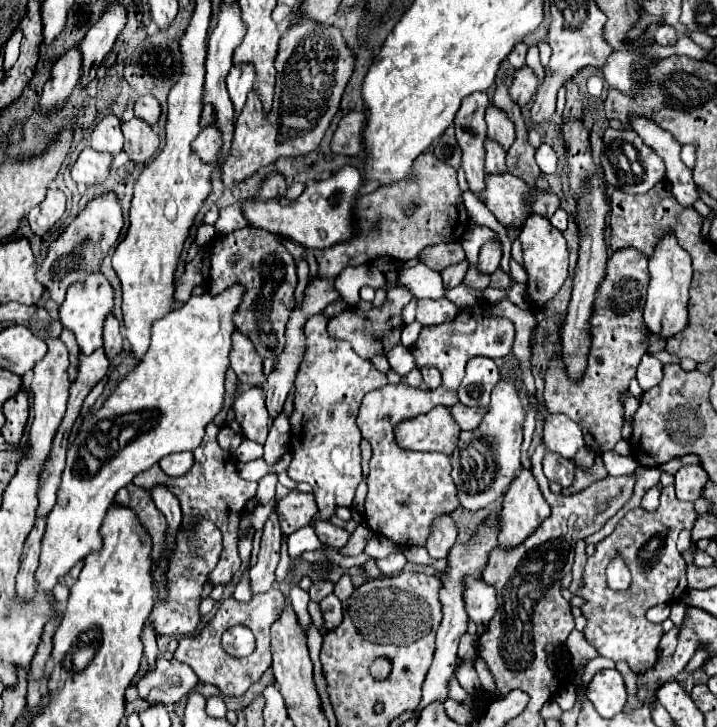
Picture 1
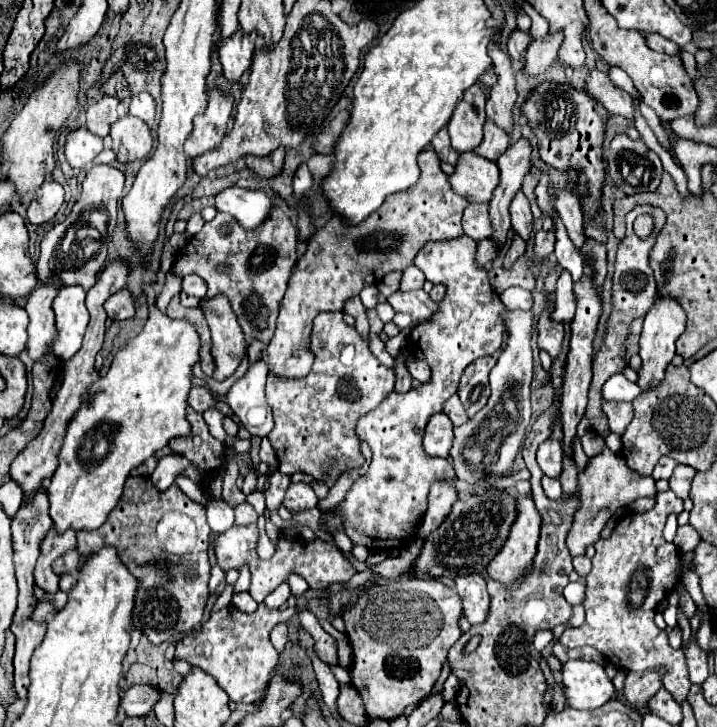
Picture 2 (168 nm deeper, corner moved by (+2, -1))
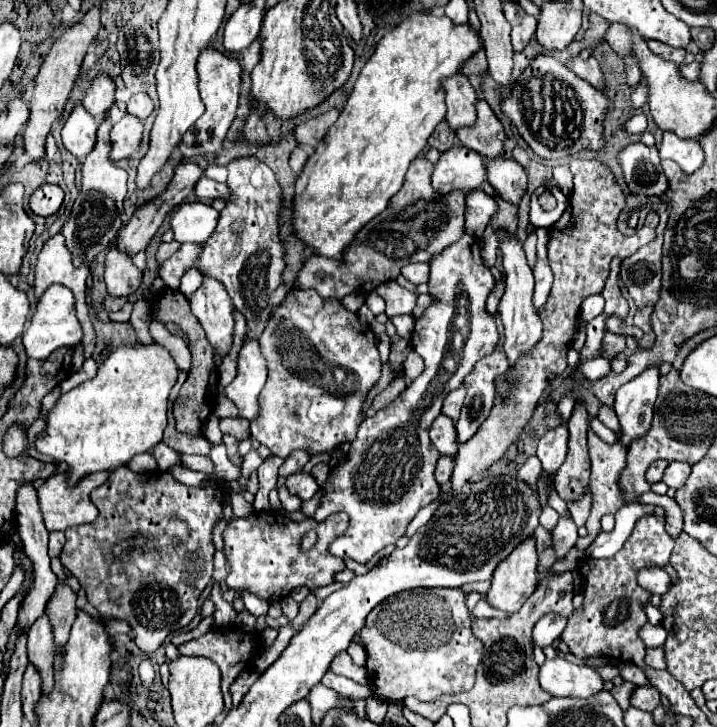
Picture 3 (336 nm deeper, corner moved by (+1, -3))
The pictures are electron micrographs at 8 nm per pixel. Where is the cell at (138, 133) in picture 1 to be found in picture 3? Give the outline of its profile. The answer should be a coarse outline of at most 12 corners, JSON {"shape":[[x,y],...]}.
{"shape":[[125,115],[111,129],[111,159],[139,149],[143,123]]}

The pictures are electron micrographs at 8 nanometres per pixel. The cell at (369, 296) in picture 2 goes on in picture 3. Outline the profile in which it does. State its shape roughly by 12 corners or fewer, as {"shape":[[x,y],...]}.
{"shape":[[373,291],[365,305],[379,315],[385,311],[385,301]]}

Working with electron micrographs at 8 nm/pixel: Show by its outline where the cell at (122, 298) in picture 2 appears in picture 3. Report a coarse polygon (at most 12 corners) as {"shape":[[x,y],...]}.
{"shape":[[113,245],[105,259],[111,297],[129,297],[141,271]]}

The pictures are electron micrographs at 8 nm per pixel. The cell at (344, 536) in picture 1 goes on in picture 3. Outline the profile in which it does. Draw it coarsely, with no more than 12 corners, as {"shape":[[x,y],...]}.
{"shape":[[285,487],[279,489],[279,501],[285,511],[301,511],[301,499]]}

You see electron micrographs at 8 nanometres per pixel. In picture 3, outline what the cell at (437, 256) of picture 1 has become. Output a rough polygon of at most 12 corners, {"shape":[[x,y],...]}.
{"shape":[[467,233],[429,259],[423,373],[357,431],[317,521],[367,563],[439,495],[429,427],[499,341]]}

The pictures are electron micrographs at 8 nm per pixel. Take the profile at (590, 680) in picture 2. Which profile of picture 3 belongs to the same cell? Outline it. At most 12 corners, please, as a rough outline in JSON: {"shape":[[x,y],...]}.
{"shape":[[547,659],[539,683],[553,697],[589,699],[601,675],[567,659]]}

